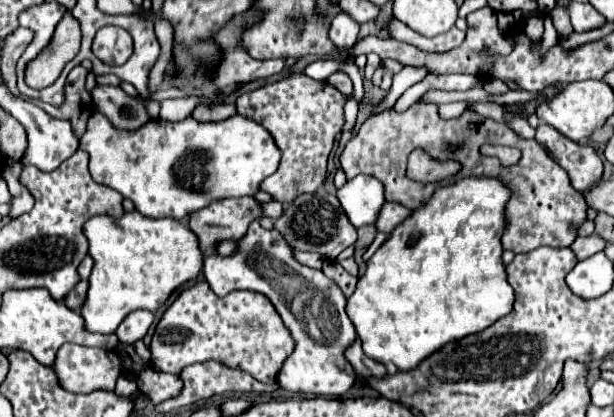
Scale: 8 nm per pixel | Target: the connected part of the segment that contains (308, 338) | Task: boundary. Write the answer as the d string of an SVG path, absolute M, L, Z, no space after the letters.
M253 221L247 229L247 233L235 241L237 249L229 257L221 257L217 253L205 257L203 263L203 275L211 287L211 291L217 297L225 297L231 291L237 289L249 289L249 291L259 291L267 295L267 299L275 305L277 313L281 315L283 323L287 325L293 341L295 341L295 351L287 361L283 363L277 383L281 389L291 391L291 393L311 393L311 395L323 395L323 397L341 397L345 395L353 385L355 385L355 369L351 363L345 359L345 349L357 339L355 327L351 319L345 313L345 295L337 287L335 281L323 275L321 269L311 269L295 261L291 245L285 241L285 237L277 229L263 229L259 221Z

